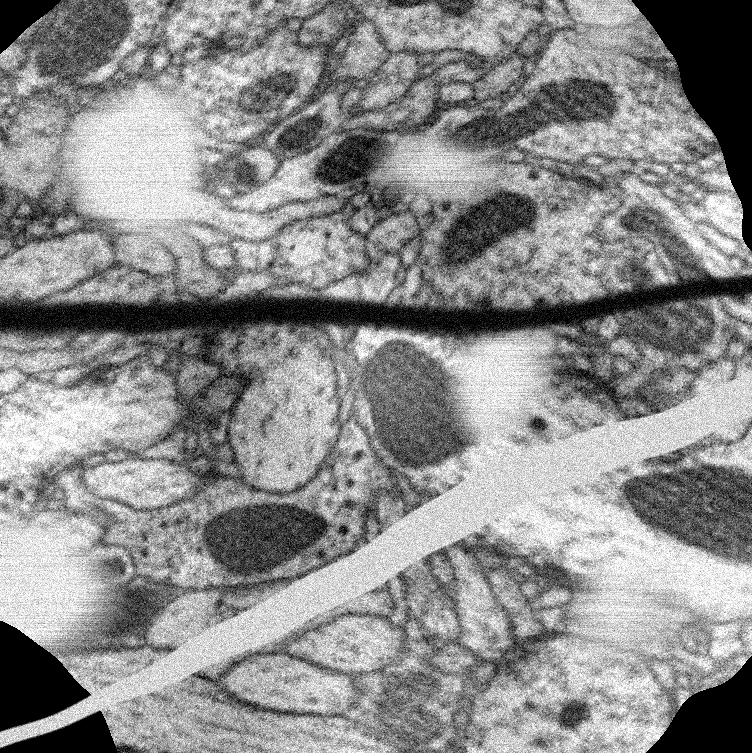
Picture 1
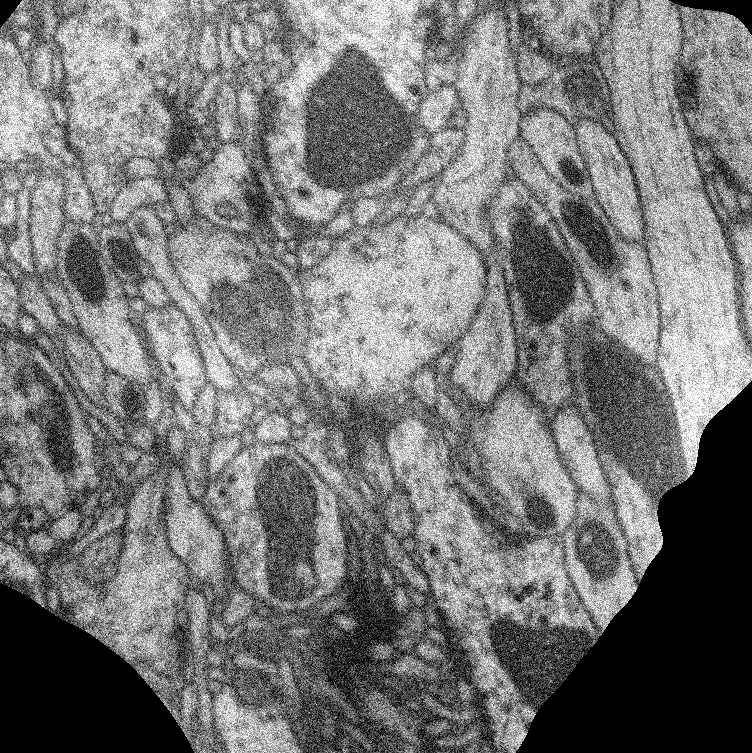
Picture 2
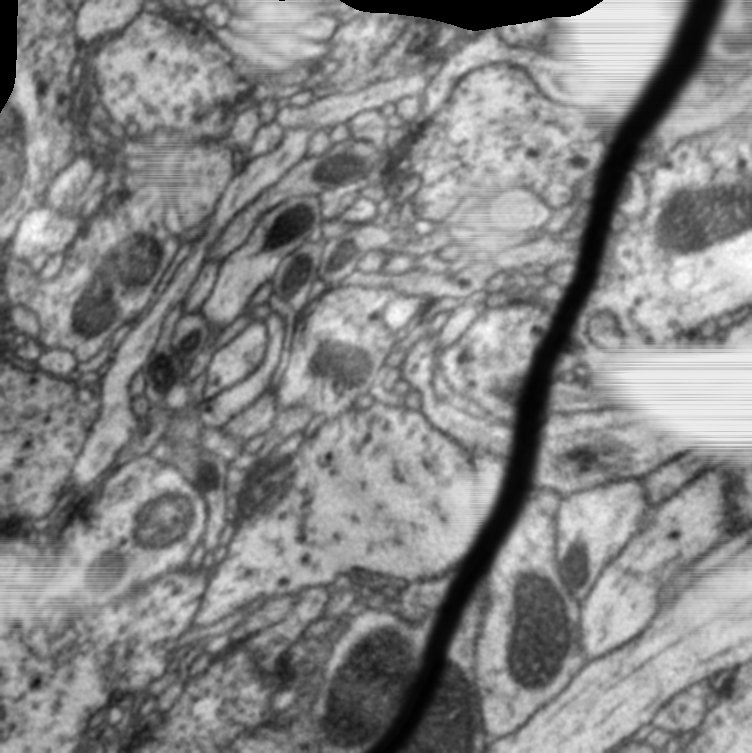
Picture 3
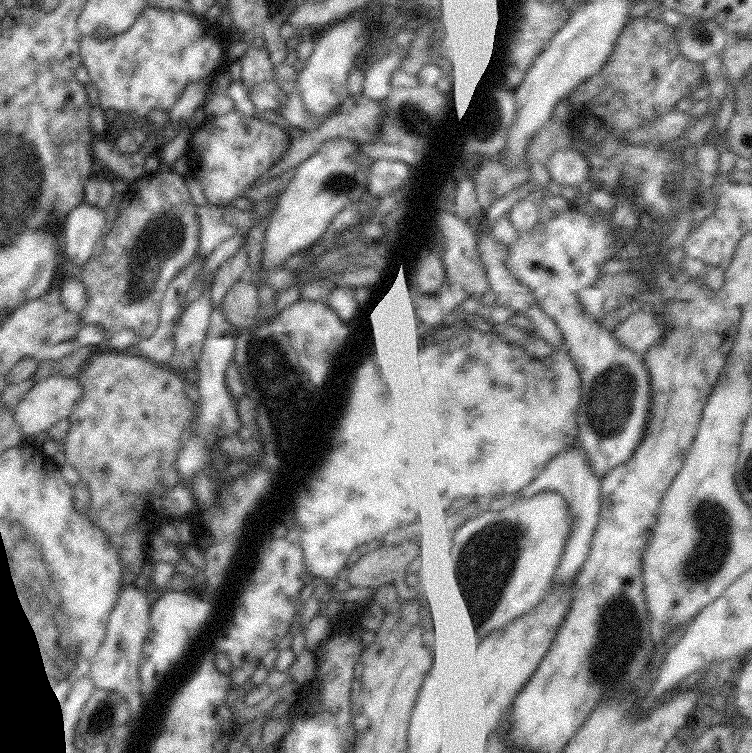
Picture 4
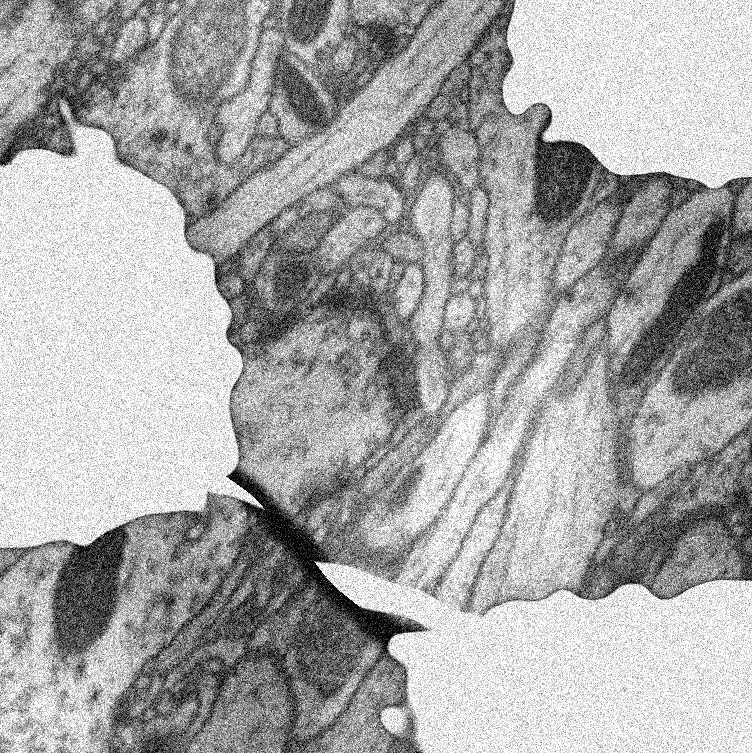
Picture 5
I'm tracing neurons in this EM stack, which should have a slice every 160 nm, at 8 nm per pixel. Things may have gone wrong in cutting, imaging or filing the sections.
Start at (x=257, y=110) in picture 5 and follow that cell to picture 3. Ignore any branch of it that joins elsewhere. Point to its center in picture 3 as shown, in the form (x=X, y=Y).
(x=281, y=230)

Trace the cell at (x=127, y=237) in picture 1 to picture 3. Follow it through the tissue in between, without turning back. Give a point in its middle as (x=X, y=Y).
(x=213, y=441)

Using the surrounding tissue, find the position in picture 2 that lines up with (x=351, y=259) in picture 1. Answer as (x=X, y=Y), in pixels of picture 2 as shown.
(x=179, y=288)

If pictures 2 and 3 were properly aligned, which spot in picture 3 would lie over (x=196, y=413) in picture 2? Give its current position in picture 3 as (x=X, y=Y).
(x=200, y=408)

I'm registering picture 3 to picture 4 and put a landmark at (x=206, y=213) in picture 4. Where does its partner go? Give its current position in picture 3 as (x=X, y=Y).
(x=173, y=241)

